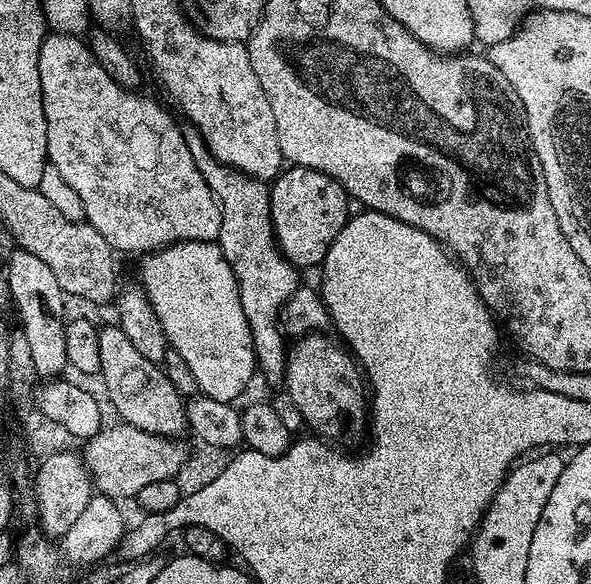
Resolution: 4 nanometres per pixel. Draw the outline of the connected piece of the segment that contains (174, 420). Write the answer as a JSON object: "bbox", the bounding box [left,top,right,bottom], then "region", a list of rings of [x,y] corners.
{"bbox":[97,325,189,440],"region":[[[119,325],[112,326],[102,326],[98,330],[97,336],[99,337],[99,365],[101,366],[99,379],[100,382],[105,382],[105,395],[109,398],[110,405],[117,410],[116,418],[120,422],[135,425],[135,429],[143,429],[147,433],[180,440],[181,434],[186,434],[189,426],[182,396],[175,389],[175,385],[171,385],[164,366],[147,361],[147,357],[143,357],[143,353],[138,353],[135,345],[131,345],[131,341],[127,341],[127,333],[123,333],[123,329]]]}

